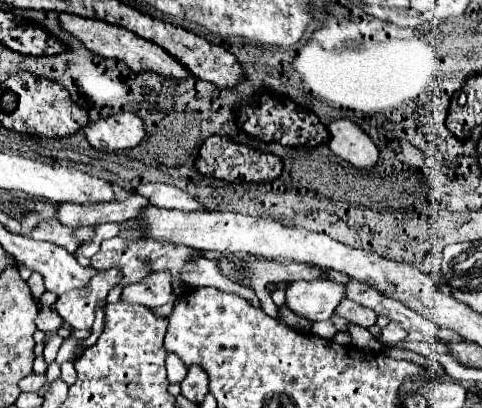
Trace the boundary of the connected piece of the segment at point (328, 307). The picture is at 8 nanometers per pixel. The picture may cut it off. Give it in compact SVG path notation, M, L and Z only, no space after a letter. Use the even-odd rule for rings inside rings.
M328 279L294 281L286 289L286 305L310 321L326 321L346 297L346 287Z

